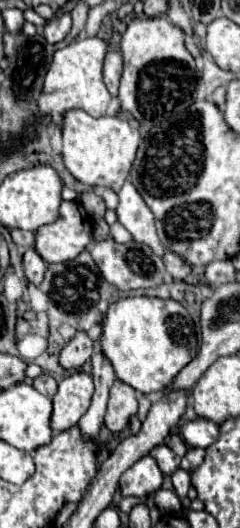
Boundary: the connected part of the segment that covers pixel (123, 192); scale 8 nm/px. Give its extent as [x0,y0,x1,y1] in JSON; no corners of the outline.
[118,181,164,255]

